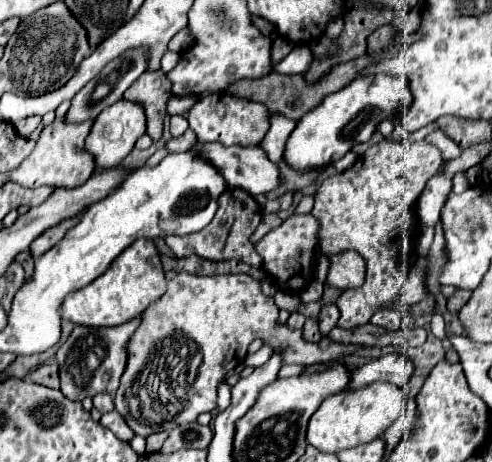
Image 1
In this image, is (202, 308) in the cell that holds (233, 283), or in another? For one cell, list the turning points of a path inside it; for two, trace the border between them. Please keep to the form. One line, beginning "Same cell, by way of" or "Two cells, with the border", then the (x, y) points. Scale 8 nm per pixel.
Same cell, by way of (228, 289), (207, 298)

